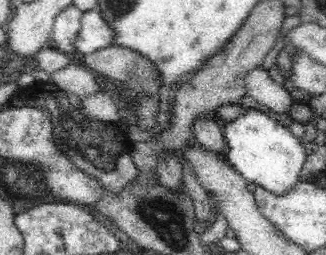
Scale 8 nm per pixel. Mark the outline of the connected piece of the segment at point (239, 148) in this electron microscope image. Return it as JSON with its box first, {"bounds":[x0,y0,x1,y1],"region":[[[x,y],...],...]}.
{"bounds":[224,109,309,197],"region":[[[247,109],[224,130],[227,151],[224,159],[248,183],[255,183],[277,197],[285,197],[301,183],[301,171],[309,154],[301,138],[262,111]]]}

